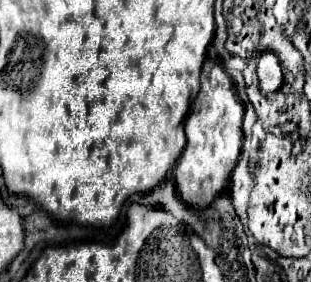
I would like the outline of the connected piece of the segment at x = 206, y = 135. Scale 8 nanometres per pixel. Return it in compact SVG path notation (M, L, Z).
M207 58L201 70L201 90L195 102L191 104L189 116L185 120L187 144L173 170L175 188L189 206L207 208L213 202L215 194L227 188L229 176L241 154L243 112L245 108L235 90L233 80L223 70L219 60Z

